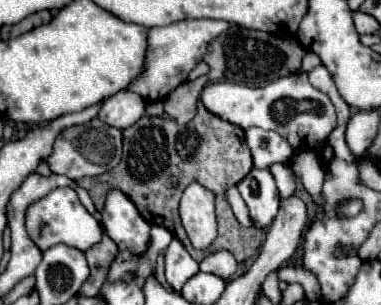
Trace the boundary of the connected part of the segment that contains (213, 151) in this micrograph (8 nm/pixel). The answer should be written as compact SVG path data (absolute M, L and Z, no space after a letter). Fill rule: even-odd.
M197 103L197 115L187 125L177 125L173 119L163 117L141 117L135 125L123 129L123 157L119 167L111 169L109 173L97 175L97 177L83 177L79 179L79 187L83 187L98 212L102 213L105 205L105 197L109 189L121 189L131 197L131 201L137 205L143 219L151 225L167 227L191 253L195 261L203 259L201 251L193 249L181 223L179 223L179 197L183 189L189 183L199 183L211 193L215 193L215 211L219 221L219 237L213 241L213 249L227 249L233 253L233 257L243 263L249 257L253 257L263 241L263 231L257 227L241 227L235 219L231 207L225 203L227 189L231 185L237 185L253 167L251 151L245 143L243 129L235 127L217 115L211 115L203 103ZM169 177L177 177L177 185L169 183Z

